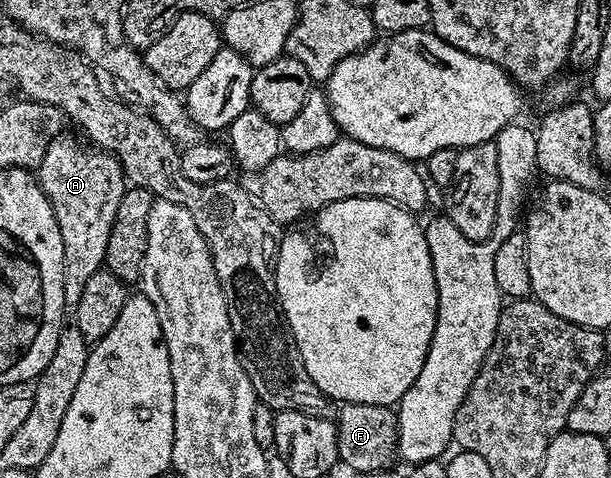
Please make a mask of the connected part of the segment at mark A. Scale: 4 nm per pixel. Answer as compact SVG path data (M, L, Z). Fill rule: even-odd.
M68 133L57 135L46 149L38 168L40 188L46 193L58 221L58 233L62 233L64 246L64 314L75 317L78 301L86 281L104 267L106 241L110 241L110 229L114 225L114 213L118 213L118 201L126 190L124 170L109 151L95 146L83 147Z

